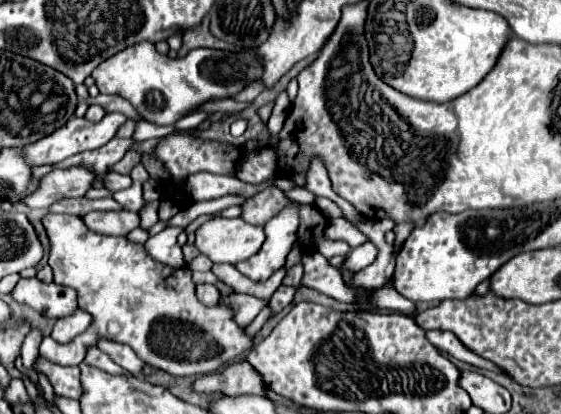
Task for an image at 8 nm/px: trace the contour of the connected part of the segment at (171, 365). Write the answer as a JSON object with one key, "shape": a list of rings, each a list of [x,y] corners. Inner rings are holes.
{"shape":[[[47,213],[43,217],[43,227],[47,231],[51,249],[49,249],[49,265],[55,273],[55,283],[73,287],[77,291],[79,307],[93,315],[91,327],[75,337],[69,345],[57,345],[51,337],[45,337],[39,345],[39,355],[59,365],[79,365],[85,357],[87,345],[95,345],[99,335],[107,335],[113,341],[127,343],[145,363],[167,371],[171,375],[207,375],[213,373],[227,363],[235,361],[243,351],[251,347],[251,337],[233,321],[231,311],[225,305],[205,307],[195,297],[195,283],[191,281],[191,271],[165,267],[153,261],[145,247],[139,243],[129,243],[125,237],[99,235],[85,227],[83,219],[77,215],[53,215]]]}

